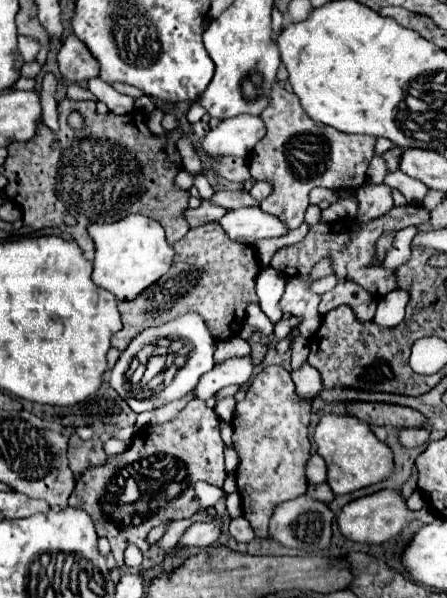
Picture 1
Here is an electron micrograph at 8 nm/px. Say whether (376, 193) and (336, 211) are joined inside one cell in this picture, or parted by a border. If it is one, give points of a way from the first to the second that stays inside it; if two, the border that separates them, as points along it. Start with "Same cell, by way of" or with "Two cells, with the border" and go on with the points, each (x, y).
Two cells, with the border (354, 195), (359, 200), (357, 216), (355, 218)

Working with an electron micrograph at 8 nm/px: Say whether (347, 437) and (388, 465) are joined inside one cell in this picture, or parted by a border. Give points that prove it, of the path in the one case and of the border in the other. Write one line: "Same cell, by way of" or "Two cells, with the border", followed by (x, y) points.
Same cell, by way of (366, 451)

